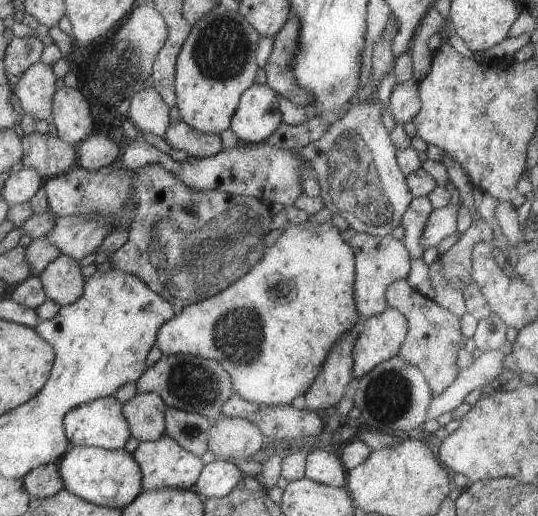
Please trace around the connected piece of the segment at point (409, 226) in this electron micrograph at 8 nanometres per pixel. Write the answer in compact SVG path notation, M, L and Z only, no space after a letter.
M426 196L413 198L401 215L400 225L405 230L402 239L403 246L407 249L410 259L421 259L423 247L421 247L421 231L425 227L425 221L431 214L432 208Z

